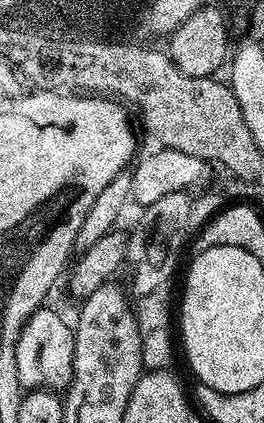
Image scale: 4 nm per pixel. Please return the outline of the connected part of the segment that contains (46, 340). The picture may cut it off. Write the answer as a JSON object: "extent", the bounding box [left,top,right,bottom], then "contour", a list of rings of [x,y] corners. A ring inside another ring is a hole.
{"extent":[16,308,76,392],"contour":[[[41,308],[32,313],[16,341],[18,380],[28,392],[41,388],[49,392],[64,392],[72,385],[76,335],[69,323],[67,326],[54,311],[48,309]]]}

